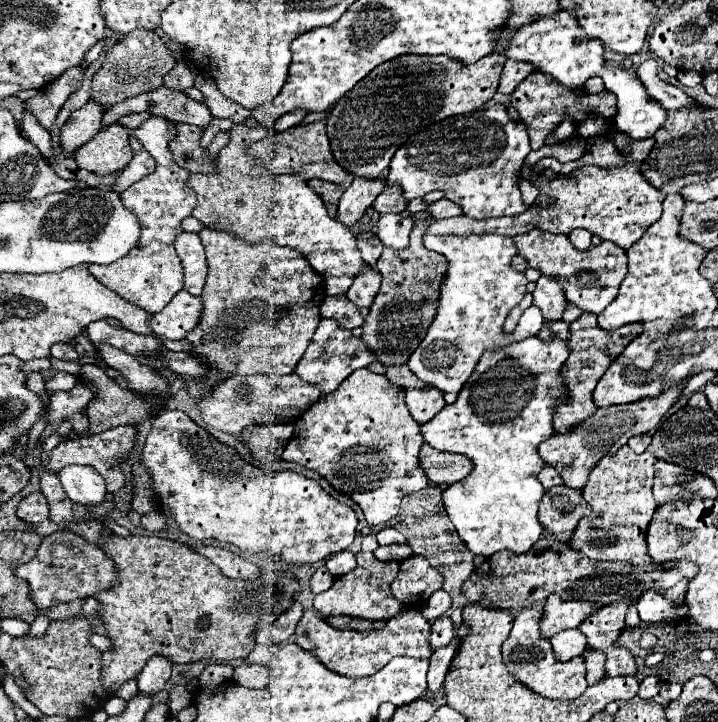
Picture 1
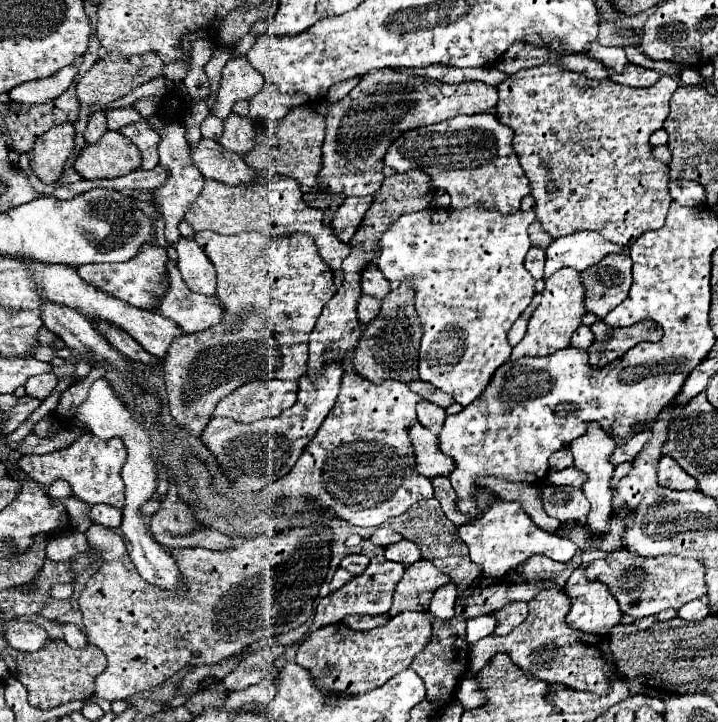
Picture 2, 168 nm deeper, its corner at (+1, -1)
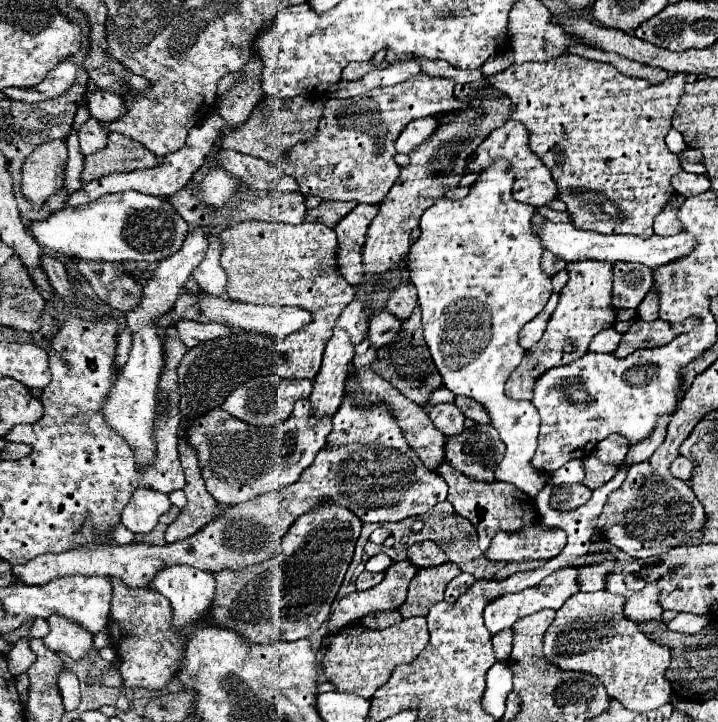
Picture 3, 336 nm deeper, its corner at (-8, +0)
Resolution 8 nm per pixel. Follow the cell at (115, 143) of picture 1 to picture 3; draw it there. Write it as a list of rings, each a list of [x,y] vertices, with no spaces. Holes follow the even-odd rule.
[[[111,132],[107,146],[99,150],[97,154],[91,154],[85,158],[85,168],[81,174],[83,182],[93,182],[105,174],[113,172],[133,172],[133,170],[145,170],[155,168],[159,162],[151,150],[147,150],[143,144],[135,142],[129,136]]]

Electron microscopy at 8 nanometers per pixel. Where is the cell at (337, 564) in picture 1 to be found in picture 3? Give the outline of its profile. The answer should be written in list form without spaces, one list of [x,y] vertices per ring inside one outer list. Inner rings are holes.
[[[377,554],[377,556],[369,558],[369,562],[365,564],[365,570],[369,570],[369,572],[385,572],[391,564],[393,564],[393,560],[387,554]]]

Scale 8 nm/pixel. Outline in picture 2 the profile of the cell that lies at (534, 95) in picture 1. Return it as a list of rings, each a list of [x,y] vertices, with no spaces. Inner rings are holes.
[[[552,61],[540,67],[520,69],[514,81],[504,81],[498,87],[498,119],[514,131],[514,149],[530,179],[530,195],[536,201],[536,221],[552,237],[590,229],[600,233],[606,241],[631,246],[642,233],[664,225],[672,201],[668,193],[668,165],[652,159],[648,137],[658,131],[668,117],[668,103],[678,83],[662,75],[652,87],[632,89],[612,79],[592,81],[580,73],[560,69],[562,67]]]

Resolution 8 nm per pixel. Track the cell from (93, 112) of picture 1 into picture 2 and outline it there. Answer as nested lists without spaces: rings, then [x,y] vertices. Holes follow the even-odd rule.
[[[64,123],[64,125],[52,127],[48,133],[36,139],[30,161],[32,161],[34,173],[44,183],[52,183],[60,179],[68,157],[74,153],[74,147],[76,147],[74,137],[76,137],[74,123]]]

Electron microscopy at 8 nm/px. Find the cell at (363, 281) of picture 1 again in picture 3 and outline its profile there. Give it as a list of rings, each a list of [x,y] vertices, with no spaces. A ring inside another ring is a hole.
[[[381,312],[381,316],[375,316],[371,320],[371,326],[369,326],[369,340],[377,346],[377,348],[383,348],[391,342],[395,342],[397,334],[401,332],[401,322],[389,314],[389,312]]]

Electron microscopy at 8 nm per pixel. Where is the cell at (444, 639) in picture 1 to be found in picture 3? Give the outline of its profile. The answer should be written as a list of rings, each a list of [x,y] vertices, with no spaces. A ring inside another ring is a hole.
[[[605,554],[603,562],[597,566],[583,566],[579,568],[579,586],[581,590],[593,592],[605,588],[605,576],[611,572],[617,572],[617,558],[613,554]]]

